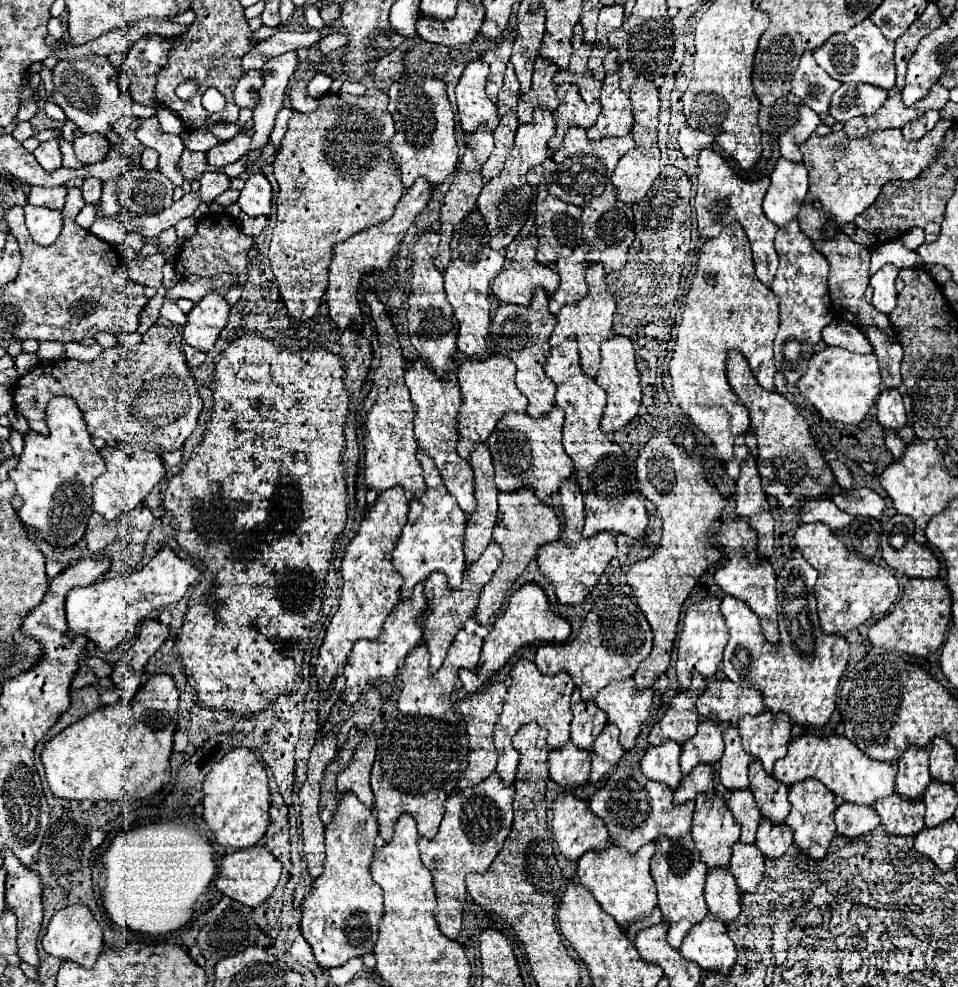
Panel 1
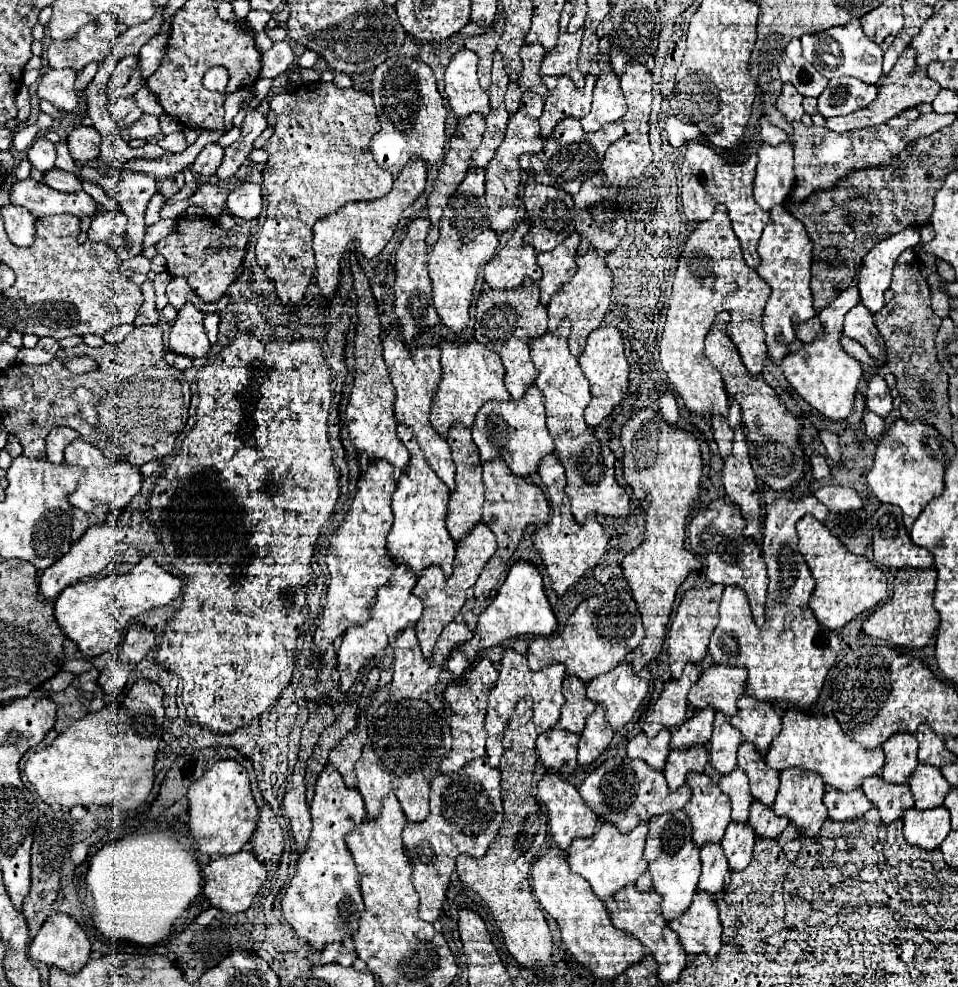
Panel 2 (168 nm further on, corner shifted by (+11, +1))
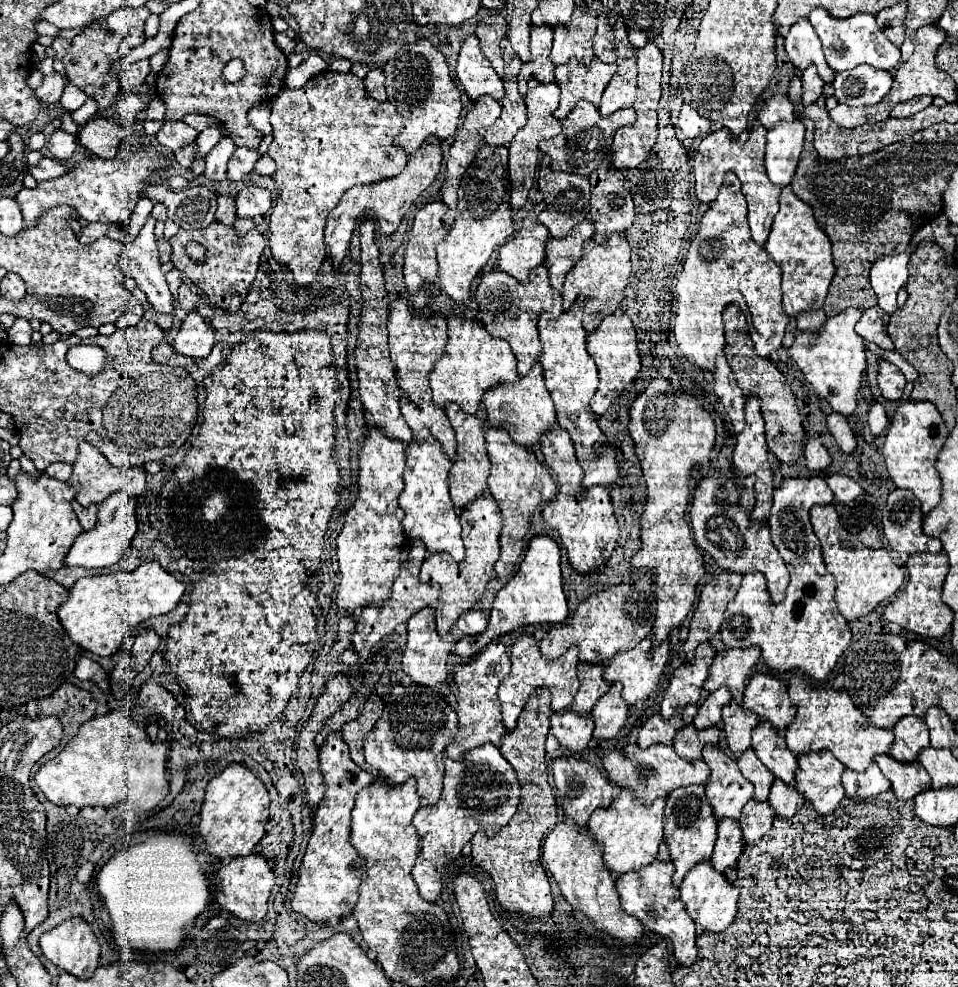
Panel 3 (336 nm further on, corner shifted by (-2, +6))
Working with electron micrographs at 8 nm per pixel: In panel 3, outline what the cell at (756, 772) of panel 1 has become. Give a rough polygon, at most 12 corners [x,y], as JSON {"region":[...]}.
{"region":[[761,721],[753,751],[775,777],[795,785],[797,757]]}

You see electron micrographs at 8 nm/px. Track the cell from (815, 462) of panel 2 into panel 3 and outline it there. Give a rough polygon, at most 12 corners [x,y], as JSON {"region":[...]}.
{"region":[[807,441],[805,461],[813,471],[831,465],[829,451],[819,441]]}

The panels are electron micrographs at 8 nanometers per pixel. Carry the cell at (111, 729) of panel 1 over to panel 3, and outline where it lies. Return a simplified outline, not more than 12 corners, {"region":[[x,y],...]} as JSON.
{"region":[[175,697],[93,717],[35,775],[55,805],[167,797]]}

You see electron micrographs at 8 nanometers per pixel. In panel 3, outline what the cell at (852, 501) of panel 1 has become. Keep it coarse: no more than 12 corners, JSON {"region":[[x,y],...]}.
{"region":[[829,475],[835,499],[849,503],[865,493],[851,477]]}

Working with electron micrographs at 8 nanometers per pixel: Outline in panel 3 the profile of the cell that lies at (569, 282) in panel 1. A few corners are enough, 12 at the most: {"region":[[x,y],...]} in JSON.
{"region":[[591,221],[575,225],[567,237],[549,239],[545,265],[559,293],[565,275],[595,233]]}

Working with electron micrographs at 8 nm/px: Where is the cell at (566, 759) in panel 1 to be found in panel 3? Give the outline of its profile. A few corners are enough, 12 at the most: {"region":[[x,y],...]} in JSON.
{"region":[[575,711],[555,713],[551,733],[569,751],[585,751],[591,717]]}

